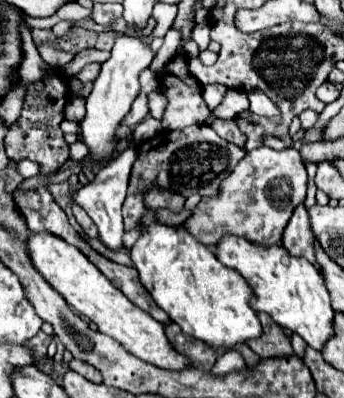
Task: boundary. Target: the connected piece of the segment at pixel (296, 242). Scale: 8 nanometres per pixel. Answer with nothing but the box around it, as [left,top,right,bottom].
[284,207,320,271]

